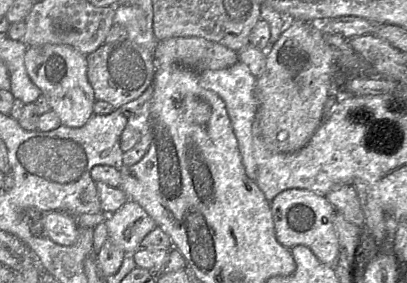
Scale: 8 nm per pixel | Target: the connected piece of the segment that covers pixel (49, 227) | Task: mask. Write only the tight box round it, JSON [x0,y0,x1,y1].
[44,211,79,246]

